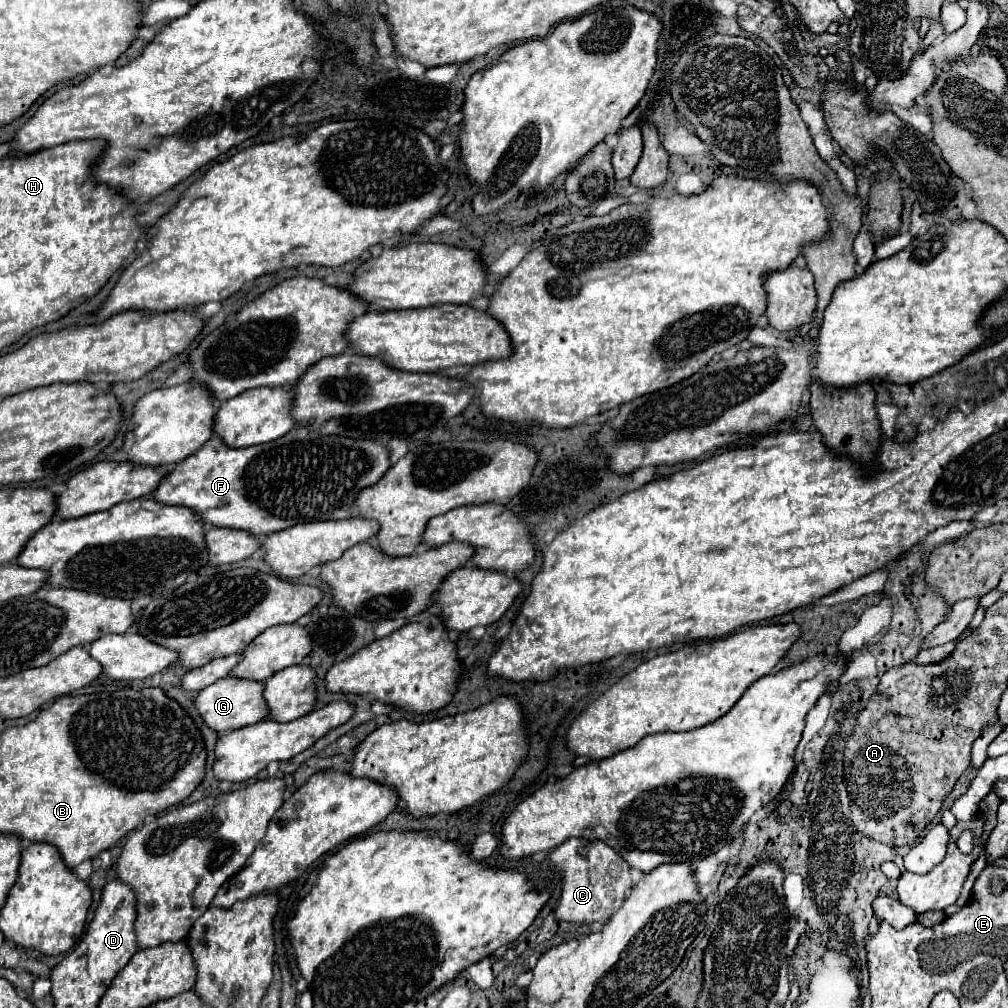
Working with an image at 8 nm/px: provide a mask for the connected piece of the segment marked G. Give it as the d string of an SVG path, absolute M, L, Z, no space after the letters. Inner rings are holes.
M228 675L226 679L218 679L218 683L212 683L210 687L202 689L198 693L194 705L200 711L204 723L218 733L254 725L268 717L268 705L264 699L264 681L240 679L240 677L232 677L232 675Z

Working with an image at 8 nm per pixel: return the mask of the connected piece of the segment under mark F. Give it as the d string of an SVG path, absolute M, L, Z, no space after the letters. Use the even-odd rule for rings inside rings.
M296 427L272 443L244 449L230 449L220 437L212 437L194 455L174 465L152 497L166 505L184 505L198 511L206 525L246 529L258 537L266 537L298 523L350 517L358 493L380 481L390 465L392 461L388 447L376 441L342 435L320 435L310 427Z

